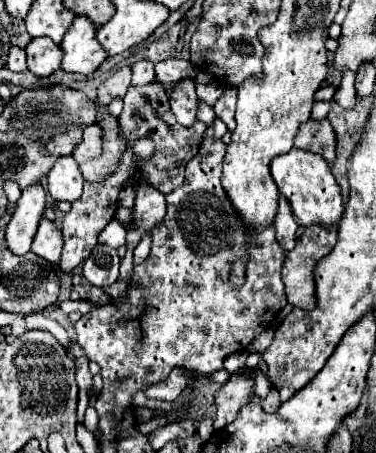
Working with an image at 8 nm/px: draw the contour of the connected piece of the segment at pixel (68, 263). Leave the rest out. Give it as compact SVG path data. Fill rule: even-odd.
M140 139L134 143L134 147L130 151L126 151L122 155L122 161L120 161L120 167L116 169L116 173L112 173L104 183L84 183L84 193L78 201L72 203L72 209L70 213L66 213L64 221L62 221L62 233L64 233L64 249L62 249L62 257L60 257L60 263L58 263L58 269L68 273L72 269L76 269L82 261L88 259L92 247L96 245L96 239L98 239L98 233L114 219L116 215L116 209L118 209L118 193L120 193L120 187L124 183L124 179L132 177L134 175L134 163L132 163L132 157L134 155L140 155L144 159L148 159L150 155L154 153L154 143L152 139Z

